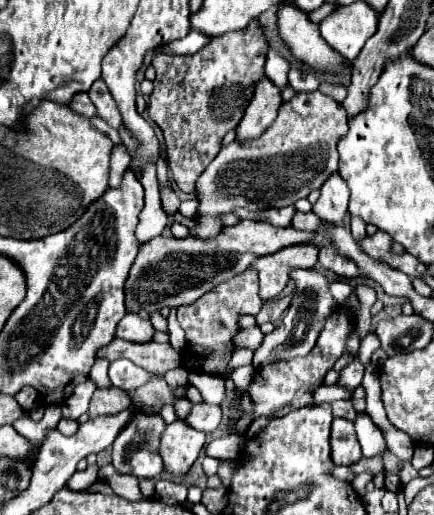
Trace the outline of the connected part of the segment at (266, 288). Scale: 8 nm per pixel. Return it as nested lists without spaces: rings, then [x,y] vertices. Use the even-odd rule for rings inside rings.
[[[313,241],[297,243],[283,247],[281,251],[273,255],[259,257],[253,267],[259,273],[259,285],[261,285],[261,299],[271,301],[275,299],[287,285],[289,281],[289,271],[293,267],[309,269],[317,263],[319,247]]]

